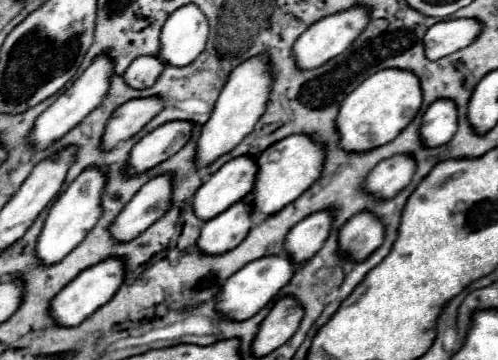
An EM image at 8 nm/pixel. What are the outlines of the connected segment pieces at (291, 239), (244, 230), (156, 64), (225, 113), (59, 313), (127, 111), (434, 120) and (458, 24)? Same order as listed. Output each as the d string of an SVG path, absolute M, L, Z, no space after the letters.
M313 212L313 216L307 216L291 228L291 232L285 238L285 246L295 264L309 260L323 246L323 242L329 236L331 222L333 212Z
M239 200L237 204L233 204L233 208L221 212L221 216L215 216L213 220L205 222L199 236L199 248L205 254L213 256L229 252L245 240L251 226L253 212L245 208L245 200Z
M139 56L127 68L125 82L131 88L139 88L139 90L149 88L149 86L155 84L155 80L163 72L163 68L165 68L165 62L161 60L161 56Z
M265 52L245 60L245 64L239 64L229 74L229 80L217 98L209 122L201 128L201 136L197 140L197 166L215 162L221 154L231 152L249 132L253 132L269 100L269 80L273 80L273 72L269 72L269 56L265 56Z
M111 256L109 260L103 260L91 268L87 268L85 272L81 272L75 280L71 280L51 302L51 314L57 320L57 324L61 326L77 326L83 320L87 320L97 308L101 308L103 304L107 304L117 290L121 288L125 280L125 262L117 260L117 256Z
M147 96L125 102L121 108L113 112L107 122L103 136L103 150L113 148L117 142L135 136L149 120L153 120L165 108L165 100L161 96Z
M437 100L423 114L421 136L427 146L441 146L453 138L457 126L457 104L453 100Z
M473 18L441 20L431 26L423 38L425 54L431 60L453 54L455 50L461 50L477 40L477 32L481 32L481 22Z

